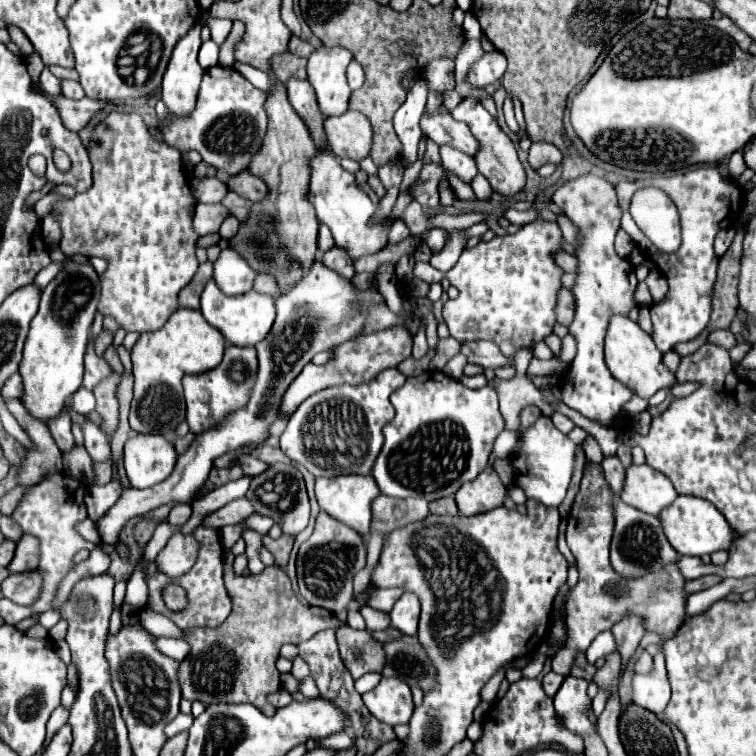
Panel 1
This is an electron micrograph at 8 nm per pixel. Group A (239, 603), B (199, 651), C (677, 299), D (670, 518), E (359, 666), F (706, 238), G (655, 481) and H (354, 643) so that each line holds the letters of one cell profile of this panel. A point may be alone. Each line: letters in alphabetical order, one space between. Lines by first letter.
A B
C F
D
E H
G

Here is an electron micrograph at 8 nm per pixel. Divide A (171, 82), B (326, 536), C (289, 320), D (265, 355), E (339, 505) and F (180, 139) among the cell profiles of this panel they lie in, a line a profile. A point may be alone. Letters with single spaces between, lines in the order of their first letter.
A
B
C D
E
F

